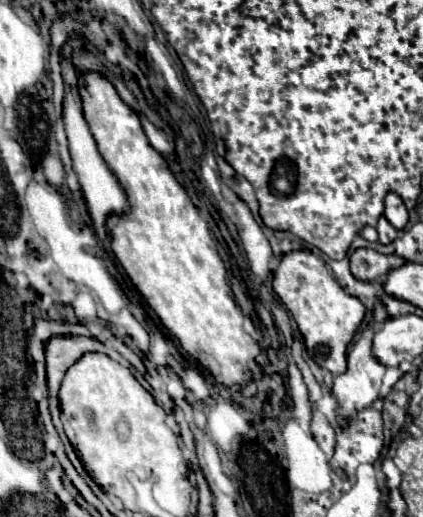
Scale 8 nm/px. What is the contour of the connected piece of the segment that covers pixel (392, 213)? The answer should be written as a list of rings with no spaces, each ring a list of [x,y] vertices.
[[[389,193],[385,197],[385,217],[397,231],[401,231],[407,225],[407,209],[401,197],[397,197],[397,193]]]

